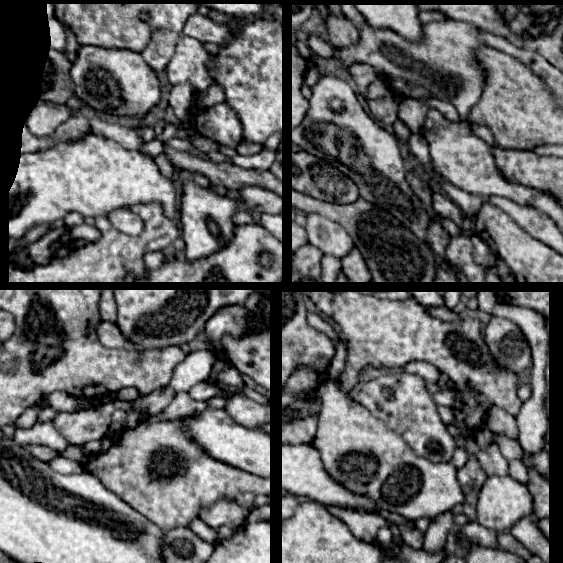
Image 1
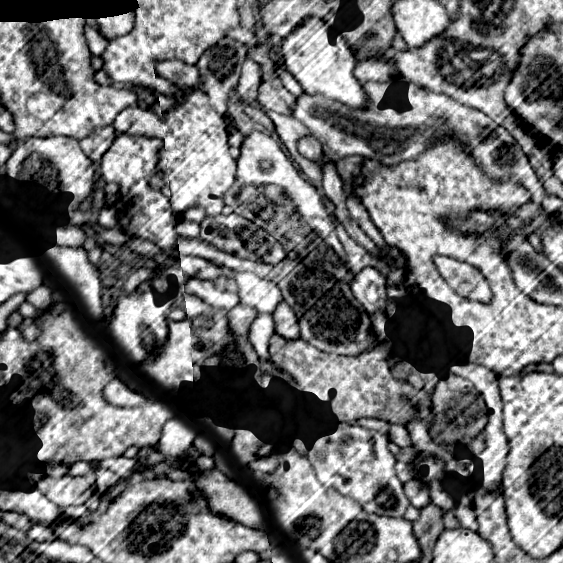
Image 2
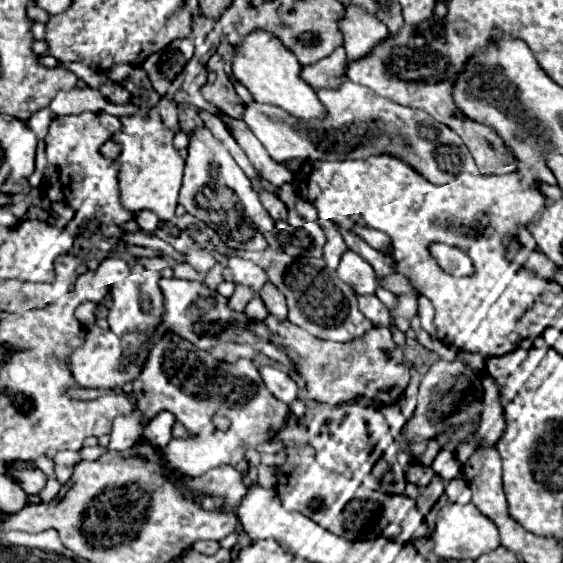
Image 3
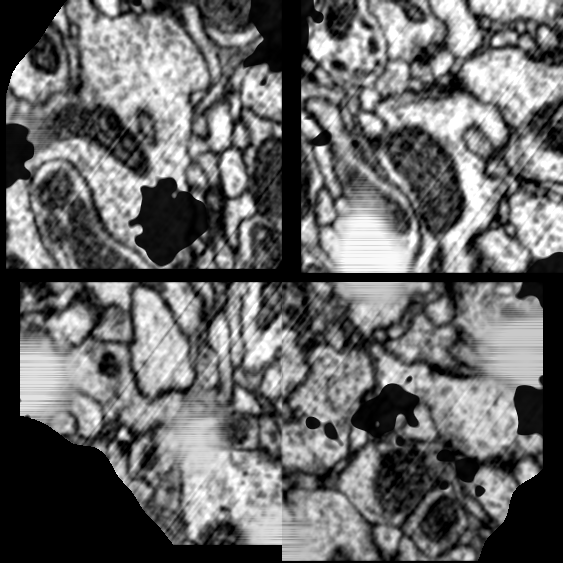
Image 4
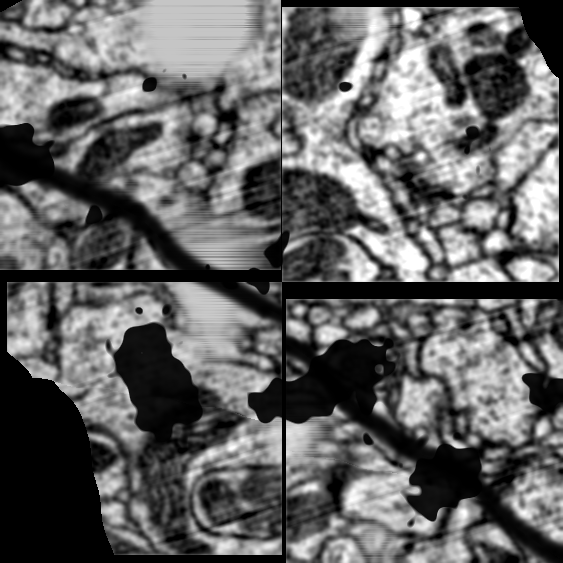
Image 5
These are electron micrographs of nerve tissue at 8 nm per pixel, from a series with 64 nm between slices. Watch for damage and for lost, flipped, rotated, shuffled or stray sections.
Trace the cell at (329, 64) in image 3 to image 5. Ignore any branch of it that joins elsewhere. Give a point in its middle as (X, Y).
(370, 537)

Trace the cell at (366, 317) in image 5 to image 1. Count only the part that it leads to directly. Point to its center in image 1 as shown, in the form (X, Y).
(257, 199)

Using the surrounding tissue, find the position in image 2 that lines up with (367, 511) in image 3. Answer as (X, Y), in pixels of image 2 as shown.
(365, 531)

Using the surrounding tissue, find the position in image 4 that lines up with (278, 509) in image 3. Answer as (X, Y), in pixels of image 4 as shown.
(450, 32)

